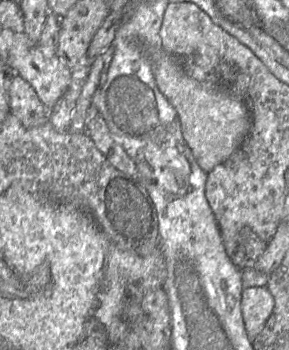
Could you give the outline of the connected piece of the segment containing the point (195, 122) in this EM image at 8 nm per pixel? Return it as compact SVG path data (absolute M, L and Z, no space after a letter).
M162 48L149 51L156 84L175 108L182 136L200 168L209 173L226 161L243 143L251 129L251 115L246 105L214 84L199 81L185 71L180 59Z

